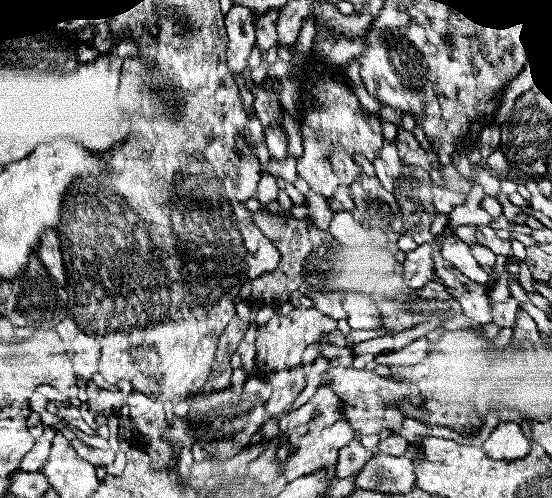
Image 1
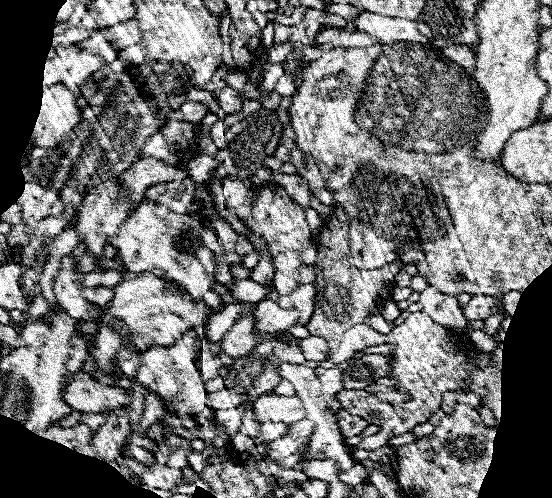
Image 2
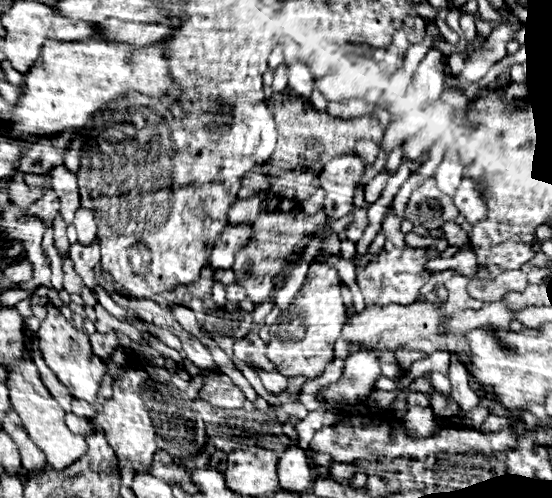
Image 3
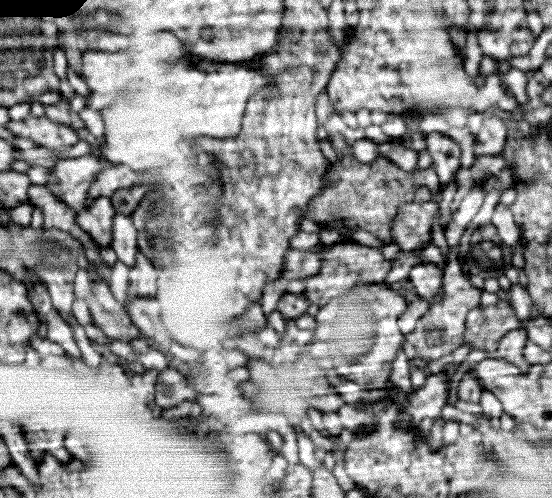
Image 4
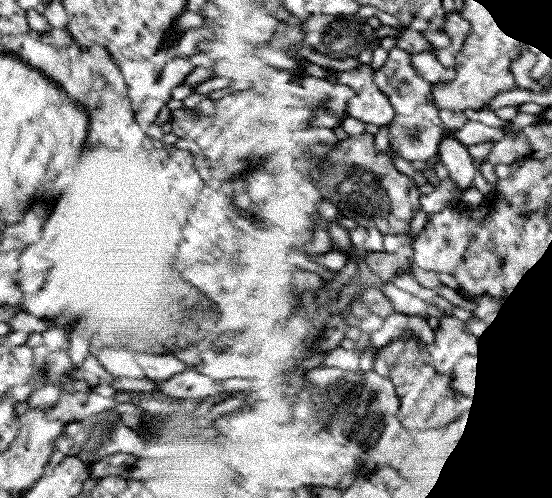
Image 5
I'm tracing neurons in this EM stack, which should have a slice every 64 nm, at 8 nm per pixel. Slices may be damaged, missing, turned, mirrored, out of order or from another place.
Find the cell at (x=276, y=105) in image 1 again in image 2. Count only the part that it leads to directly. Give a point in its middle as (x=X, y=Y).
(x=479, y=308)

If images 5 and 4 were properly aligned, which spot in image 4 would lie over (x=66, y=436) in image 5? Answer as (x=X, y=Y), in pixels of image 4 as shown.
(x=30, y=222)

